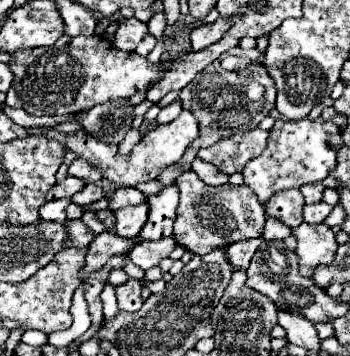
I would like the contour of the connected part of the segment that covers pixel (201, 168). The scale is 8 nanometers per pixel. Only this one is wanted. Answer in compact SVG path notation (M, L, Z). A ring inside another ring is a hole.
M199 158L193 160L191 170L193 170L205 184L209 184L209 186L221 186L221 184L227 184L227 182L229 182L229 178L227 178L225 174L217 172L217 170L213 168L213 164L203 162L203 160L199 160Z

